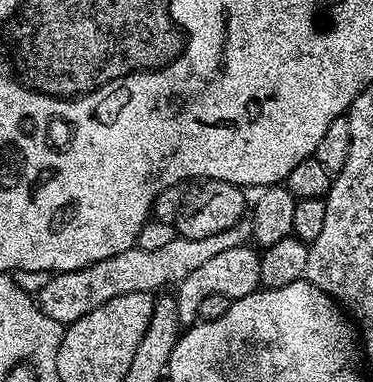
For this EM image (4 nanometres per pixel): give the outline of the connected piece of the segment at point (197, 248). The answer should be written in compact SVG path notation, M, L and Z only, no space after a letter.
M235 229L204 241L175 237L167 246L152 251L140 249L135 245L124 253L116 253L114 257L100 259L75 271L51 274L47 278L50 280L42 287L42 312L58 323L69 325L84 317L84 313L92 313L92 309L104 305L104 301L112 301L112 297L120 297L133 291L154 293L157 292L157 287L162 287L165 283L182 283L188 273L200 269L200 265L216 257L216 253L224 253L224 249L239 246L243 242L240 232L241 230Z

